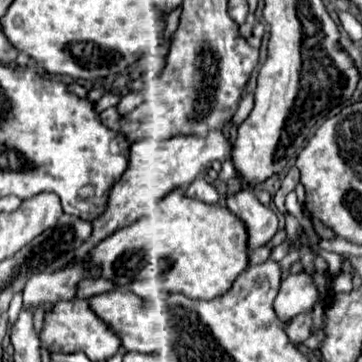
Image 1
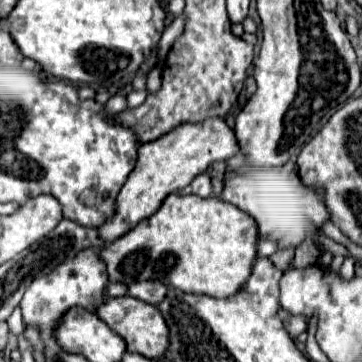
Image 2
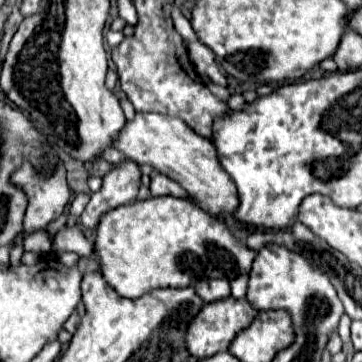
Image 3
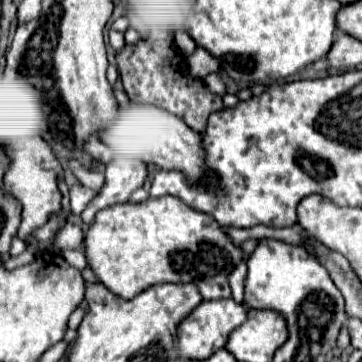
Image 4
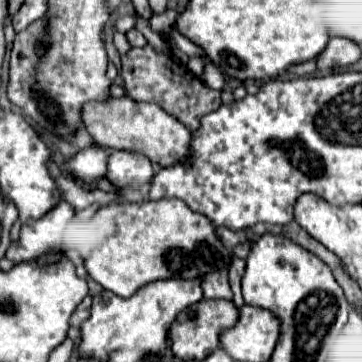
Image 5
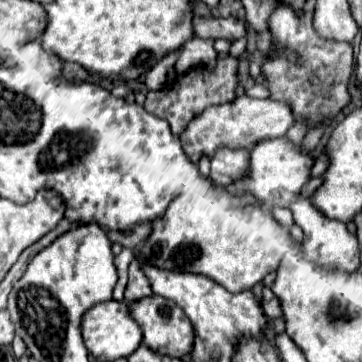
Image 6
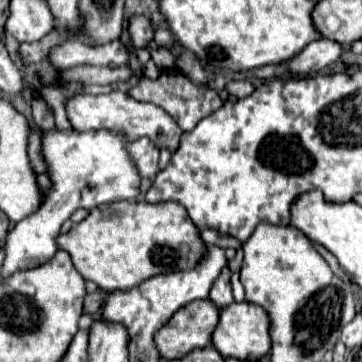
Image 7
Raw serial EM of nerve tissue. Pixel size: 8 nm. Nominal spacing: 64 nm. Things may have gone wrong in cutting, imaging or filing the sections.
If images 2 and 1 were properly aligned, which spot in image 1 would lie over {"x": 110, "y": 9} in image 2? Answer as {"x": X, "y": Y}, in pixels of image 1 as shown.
{"x": 110, "y": 5}

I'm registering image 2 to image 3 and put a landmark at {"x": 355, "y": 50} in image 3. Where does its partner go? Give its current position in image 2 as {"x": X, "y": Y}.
{"x": 6, "y": 50}

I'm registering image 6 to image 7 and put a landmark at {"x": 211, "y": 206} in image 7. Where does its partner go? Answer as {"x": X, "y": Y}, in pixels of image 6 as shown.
{"x": 146, "y": 203}

